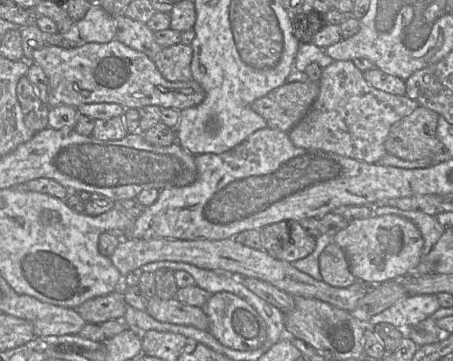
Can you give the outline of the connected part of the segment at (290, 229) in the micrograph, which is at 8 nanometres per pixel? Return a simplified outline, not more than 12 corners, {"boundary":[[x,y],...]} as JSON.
{"boundary":[[298,221],[260,230],[263,250],[293,263],[311,254],[315,237]]}

